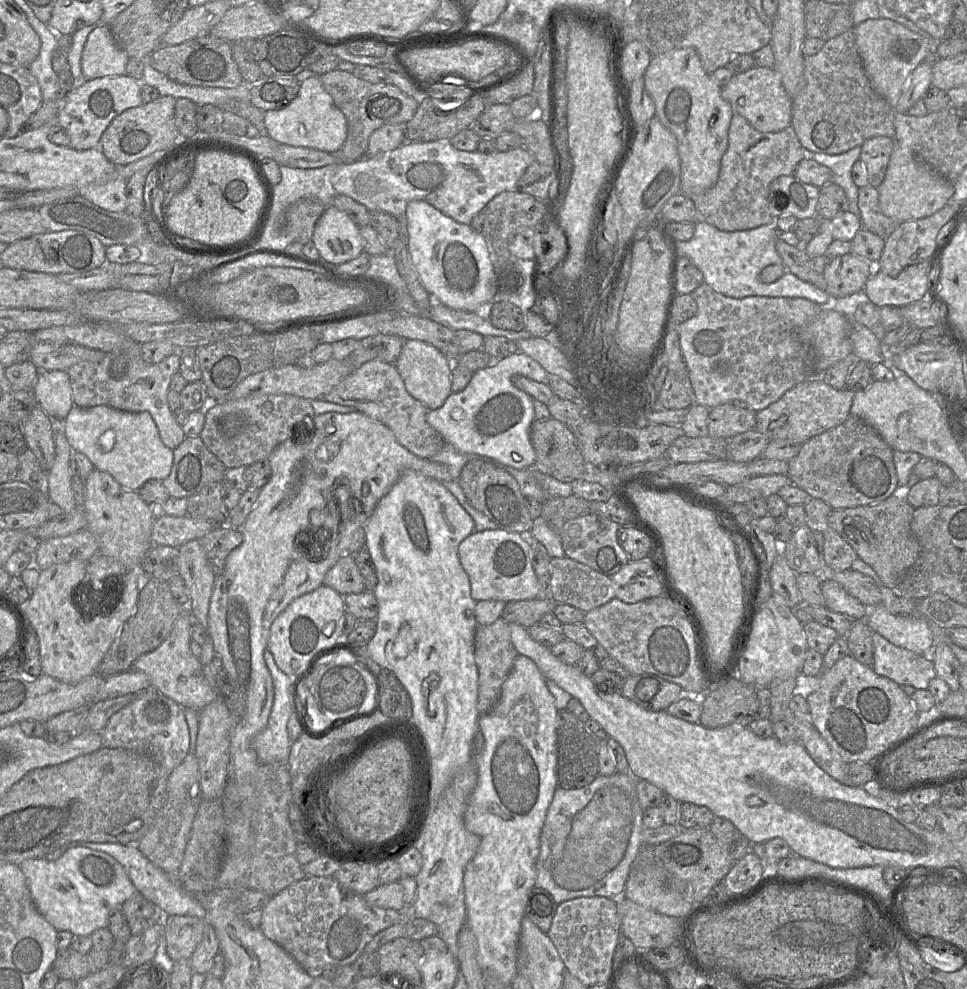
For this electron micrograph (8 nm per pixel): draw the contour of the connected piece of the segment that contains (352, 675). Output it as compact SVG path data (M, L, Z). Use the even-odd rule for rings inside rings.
M341 650L337 654L323 659L305 681L302 699L305 720L310 729L322 731L342 719L371 712L376 704L380 685L374 671L368 669L356 653Z

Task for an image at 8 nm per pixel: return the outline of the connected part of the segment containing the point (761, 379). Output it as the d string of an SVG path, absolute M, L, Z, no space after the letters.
M704 282L691 295L697 303L697 313L680 323L678 331L694 403L711 409L733 402L758 412L776 402L796 384L808 379L807 346L801 340L801 331L821 313L821 305L806 298L749 296L736 299L723 295Z

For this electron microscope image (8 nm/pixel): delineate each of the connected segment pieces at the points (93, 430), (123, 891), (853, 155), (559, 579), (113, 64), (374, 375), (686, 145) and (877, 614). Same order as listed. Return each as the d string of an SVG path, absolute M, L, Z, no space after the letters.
M74 405L63 420L63 431L73 450L84 454L95 469L110 474L128 490L138 491L151 479L163 481L171 472L173 450L164 445L147 411L132 413L105 405L89 408Z
M67 848L56 860L26 859L19 864L19 868L26 878L32 901L40 914L57 931L67 931L74 936L90 937L95 930L107 928L111 913L120 910L125 901L139 892L118 861L104 852L88 848Z
M861 146L854 147L841 154L825 154L806 151L806 158L811 158L828 167L832 172L831 182L839 185L845 192L851 213L860 216L858 207L859 188L852 179L852 167L860 160Z
M551 558L551 599L586 613L614 598L610 577L607 577L576 560Z
M98 25L88 36L81 59L82 77L74 79L73 89L88 80L121 76L126 73L127 53L113 39L108 25Z
M378 358L366 362L335 386L322 399L356 409L392 430L397 441L417 457L431 459L447 444L442 435L427 422L427 407L406 389L396 365Z
M693 48L652 56L643 78L655 105L655 116L677 140L681 161L680 193L690 198L705 192L718 180L734 113L731 105L722 98L721 86L705 72Z
M878 605L870 610L866 623L894 645L934 662L933 633L924 617L894 615Z

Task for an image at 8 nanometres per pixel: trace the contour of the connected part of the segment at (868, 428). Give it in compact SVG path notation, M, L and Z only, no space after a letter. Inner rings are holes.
M850 414L842 424L814 436L804 443L799 453L789 461L787 476L791 483L803 489L812 498L825 501L833 509L869 505L887 499L898 487L893 454L894 450L871 425Z

